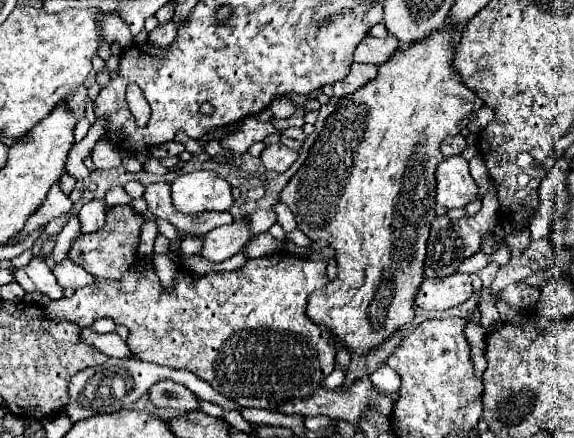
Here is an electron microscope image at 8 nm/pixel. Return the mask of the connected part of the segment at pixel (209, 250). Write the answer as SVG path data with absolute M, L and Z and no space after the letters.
M235 220L229 226L221 226L205 234L199 256L209 262L223 262L243 250L249 236L249 224L245 224L243 220Z

